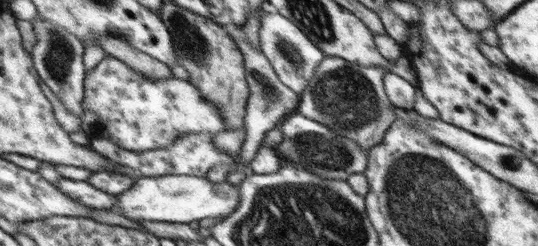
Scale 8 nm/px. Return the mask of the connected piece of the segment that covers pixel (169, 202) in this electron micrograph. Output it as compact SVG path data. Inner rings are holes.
M170 174L159 177L140 177L135 185L124 194L117 195L118 202L114 211L130 220L173 222L190 224L204 218L230 216L241 206L241 188L239 185L222 181L210 182L201 176Z

